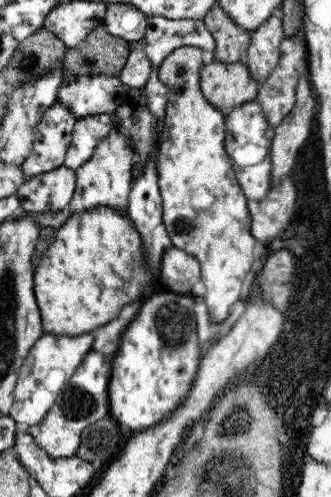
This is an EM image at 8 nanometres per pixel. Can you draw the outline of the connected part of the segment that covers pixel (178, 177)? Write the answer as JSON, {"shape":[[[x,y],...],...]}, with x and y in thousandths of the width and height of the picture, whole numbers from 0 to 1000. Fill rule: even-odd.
{"shape":[[[544,93],[477,133],[477,155],[505,173],[508,205],[498,262],[483,278],[468,330],[489,392],[489,449],[520,481],[520,495],[601,523],[607,563],[622,577],[622,596],[610,606],[628,616],[640,652],[665,656],[665,648],[689,640],[695,620],[734,600],[731,586],[761,559],[761,531],[773,527],[773,477],[755,467],[761,441],[749,427],[749,398],[719,370],[677,296],[683,229],[640,215],[604,179],[607,139],[619,133],[610,105],[613,99],[598,95]]]}

